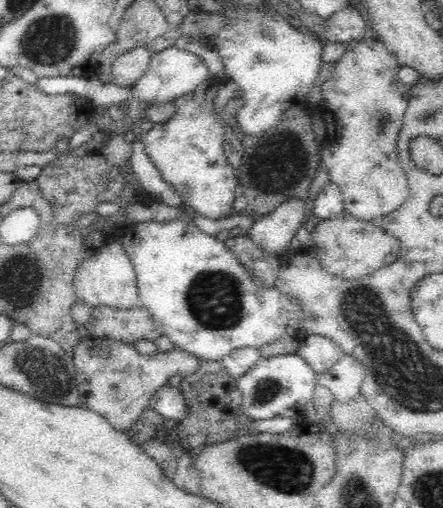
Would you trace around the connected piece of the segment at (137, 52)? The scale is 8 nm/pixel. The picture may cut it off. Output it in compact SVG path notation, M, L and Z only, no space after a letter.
M143 45L118 56L111 68L112 83L123 87L132 87L133 84L146 72L154 51Z

